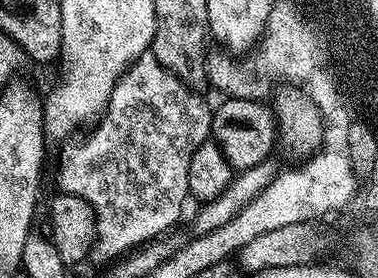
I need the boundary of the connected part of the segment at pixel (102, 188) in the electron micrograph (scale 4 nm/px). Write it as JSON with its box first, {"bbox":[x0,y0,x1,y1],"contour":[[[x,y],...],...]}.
{"bbox":[58,51,211,262],"contour":[[[147,51],[141,53],[136,60],[126,68],[126,74],[122,76],[116,83],[116,87],[112,91],[112,99],[110,105],[106,108],[106,112],[102,114],[100,120],[93,126],[90,138],[83,145],[78,145],[66,158],[62,161],[62,166],[58,169],[58,189],[64,193],[71,193],[80,199],[84,199],[94,208],[94,218],[96,219],[96,231],[98,236],[94,239],[94,248],[92,257],[98,261],[113,262],[115,259],[121,258],[123,255],[129,254],[131,251],[137,250],[139,247],[145,246],[147,243],[153,242],[154,237],[161,235],[165,229],[170,229],[182,217],[182,204],[188,201],[186,187],[188,185],[188,163],[190,156],[196,151],[198,145],[204,144],[210,137],[210,115],[211,106],[205,105],[201,101],[197,92],[191,91],[186,85],[180,83],[178,79],[154,57],[154,54]]]}

